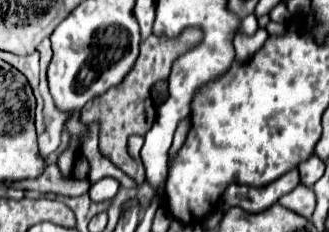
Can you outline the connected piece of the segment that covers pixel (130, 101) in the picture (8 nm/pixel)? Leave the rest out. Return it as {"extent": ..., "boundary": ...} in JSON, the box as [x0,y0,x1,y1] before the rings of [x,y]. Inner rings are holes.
{"extent":[81,27,203,185],"boundary":[[[187,27],[179,37],[157,37],[149,35],[145,41],[141,41],[141,53],[133,69],[127,73],[127,77],[111,87],[107,93],[101,97],[91,99],[83,109],[81,109],[81,121],[85,125],[97,123],[99,125],[99,151],[103,157],[107,157],[115,167],[119,167],[125,175],[129,175],[137,185],[145,181],[143,177],[143,165],[141,161],[133,161],[127,153],[127,139],[131,135],[145,135],[157,117],[157,109],[153,107],[151,101],[151,87],[159,81],[167,81],[171,73],[173,61],[187,53],[189,49],[197,47],[197,43],[203,41],[203,29],[201,27]]]}

